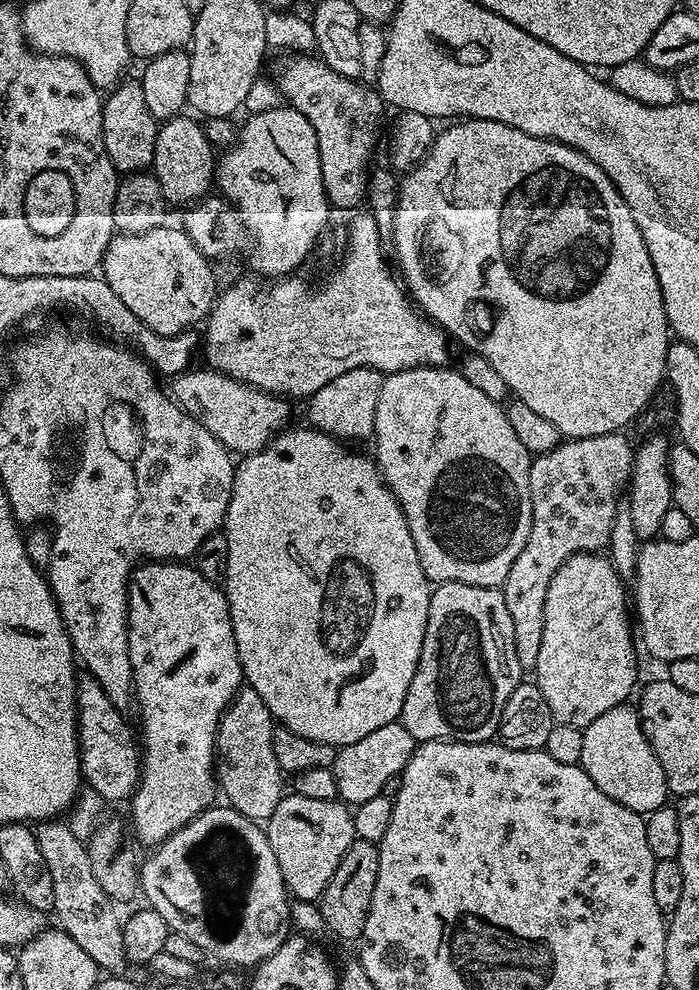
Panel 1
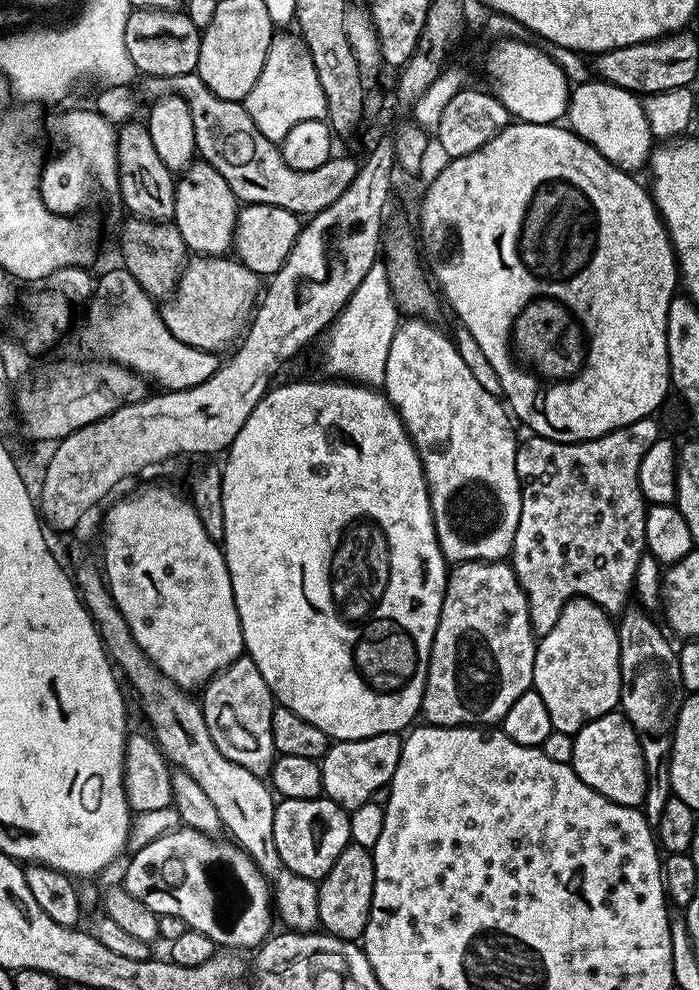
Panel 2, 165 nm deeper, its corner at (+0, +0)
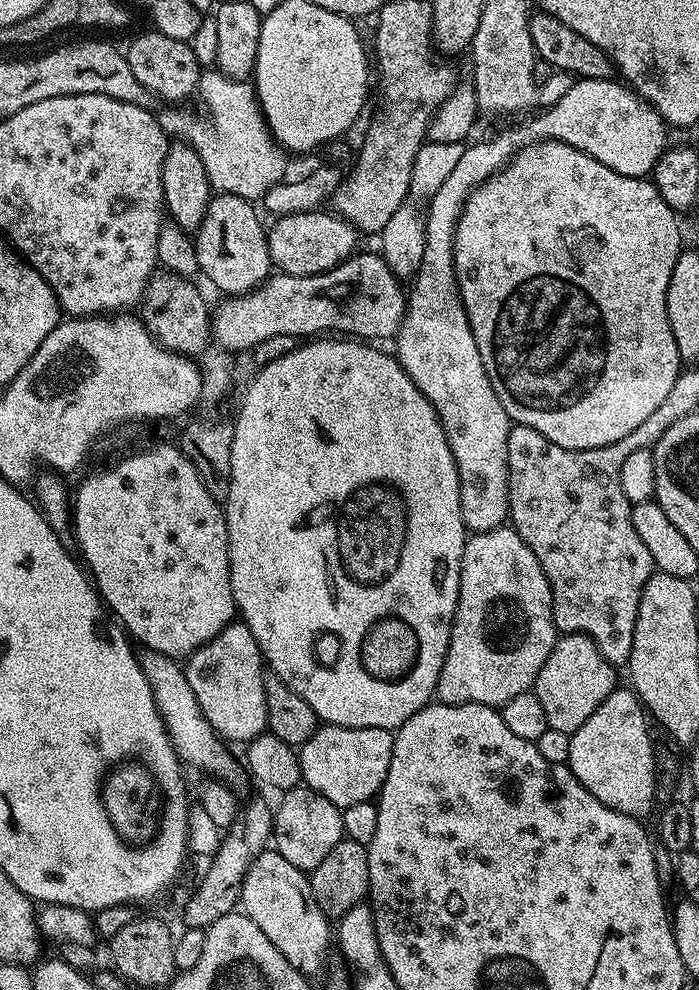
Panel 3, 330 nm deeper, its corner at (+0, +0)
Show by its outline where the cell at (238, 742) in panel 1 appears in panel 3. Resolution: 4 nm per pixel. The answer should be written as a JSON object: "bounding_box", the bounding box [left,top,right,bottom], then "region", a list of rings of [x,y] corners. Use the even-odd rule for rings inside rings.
{"bounding_box":[184,622,268,742],"region":[[[242,622],[227,624],[210,642],[206,642],[187,657],[184,668],[186,678],[190,682],[190,690],[194,690],[194,698],[198,698],[198,706],[216,731],[218,737],[225,741],[241,740],[247,742],[255,736],[263,736],[268,727],[268,711],[266,710],[266,690],[264,677],[266,665],[260,652],[258,642],[254,642],[254,634]]]}

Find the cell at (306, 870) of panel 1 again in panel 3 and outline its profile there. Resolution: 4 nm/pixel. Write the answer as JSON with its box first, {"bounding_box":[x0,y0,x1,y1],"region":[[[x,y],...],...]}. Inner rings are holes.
{"bounding_box":[272,786,345,874],"region":[[[307,786],[291,788],[290,791],[283,793],[279,800],[280,805],[278,803],[275,805],[272,818],[274,851],[282,854],[282,858],[286,858],[286,862],[290,862],[290,866],[298,866],[298,870],[310,874],[322,863],[322,858],[326,858],[326,854],[330,854],[330,850],[334,850],[334,846],[338,846],[338,842],[345,839],[342,811],[334,806],[334,802],[322,798],[322,794],[318,794],[313,788]]]}

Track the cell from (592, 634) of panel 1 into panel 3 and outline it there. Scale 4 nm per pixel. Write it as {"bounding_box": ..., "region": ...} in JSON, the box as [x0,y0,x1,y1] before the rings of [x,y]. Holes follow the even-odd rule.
{"bounding_box":[534,632,618,734],"region":[[[569,632],[556,641],[550,658],[538,670],[534,691],[542,710],[546,710],[549,728],[562,730],[569,734],[578,730],[598,706],[618,687],[617,669],[598,650],[596,643],[582,632]]]}

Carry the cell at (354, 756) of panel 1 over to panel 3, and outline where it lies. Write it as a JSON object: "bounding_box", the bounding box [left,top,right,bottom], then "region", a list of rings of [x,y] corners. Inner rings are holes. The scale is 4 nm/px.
{"bounding_box":[299,724,394,810],"region":[[[324,724],[305,744],[299,745],[300,779],[322,798],[334,802],[341,810],[354,802],[372,800],[386,782],[390,758],[394,750],[394,736],[386,728],[347,728]]]}

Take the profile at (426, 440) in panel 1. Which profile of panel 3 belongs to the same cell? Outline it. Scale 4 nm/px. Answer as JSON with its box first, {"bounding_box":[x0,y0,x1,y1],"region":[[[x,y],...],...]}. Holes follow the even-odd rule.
{"bounding_box":[394,79,666,533],"region":[[[577,79],[573,88],[568,88],[541,116],[529,115],[522,124],[516,124],[489,140],[480,140],[477,144],[469,143],[465,153],[459,159],[454,170],[447,176],[446,182],[438,186],[438,190],[427,201],[424,216],[424,249],[422,262],[414,279],[411,281],[412,292],[407,293],[404,305],[404,321],[394,338],[394,355],[406,370],[406,374],[422,390],[422,394],[432,403],[438,418],[444,427],[446,438],[450,442],[450,450],[454,454],[454,462],[458,466],[460,479],[460,501],[462,502],[462,518],[465,529],[469,533],[485,532],[501,527],[509,519],[508,514],[508,430],[510,421],[502,402],[498,402],[498,394],[494,394],[494,386],[490,386],[490,378],[486,374],[486,366],[482,366],[482,358],[478,354],[478,342],[474,342],[474,334],[470,330],[468,315],[460,300],[460,287],[456,285],[454,270],[454,238],[458,218],[462,214],[468,195],[482,182],[489,180],[495,172],[501,172],[523,148],[536,144],[540,140],[560,140],[564,144],[582,150],[590,158],[602,162],[602,166],[610,166],[623,176],[647,177],[660,161],[660,155],[666,150],[664,131],[666,125],[659,111],[651,104],[640,99],[627,84],[619,79],[581,80]]]}

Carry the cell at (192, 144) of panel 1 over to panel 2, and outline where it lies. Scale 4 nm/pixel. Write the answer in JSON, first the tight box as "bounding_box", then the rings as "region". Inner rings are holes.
{"bounding_box":[172,162,238,256],"region":[[[194,162],[185,172],[179,173],[172,220],[178,234],[182,234],[182,242],[186,242],[189,253],[198,256],[223,256],[231,253],[237,211],[238,201],[234,190],[226,186],[226,178],[222,178],[214,166]]]}

